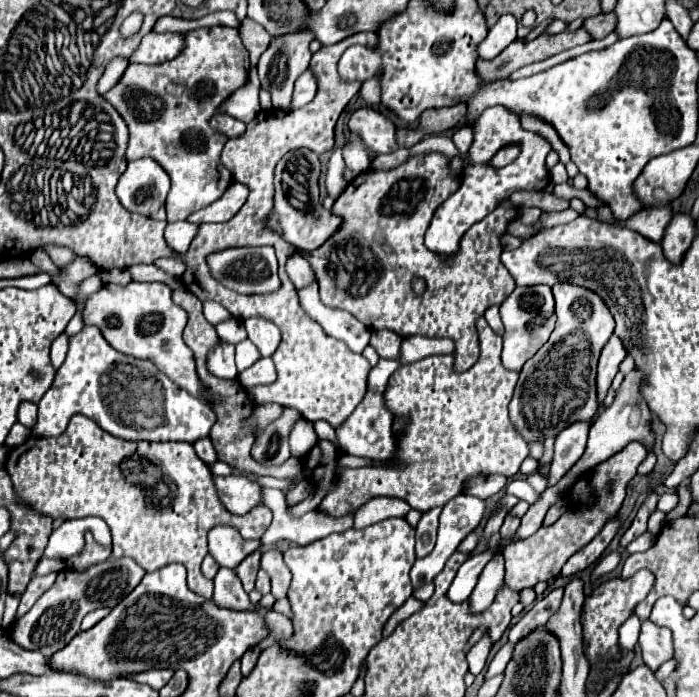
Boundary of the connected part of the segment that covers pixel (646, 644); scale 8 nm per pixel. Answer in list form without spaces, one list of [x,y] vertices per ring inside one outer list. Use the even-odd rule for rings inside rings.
[[[650,619],[642,621],[640,629],[640,647],[644,663],[656,671],[664,661],[672,657],[672,631],[668,627],[660,627]]]

